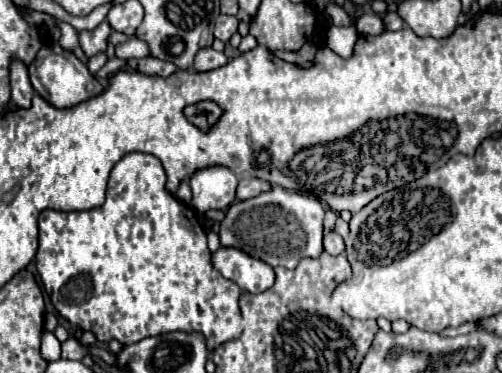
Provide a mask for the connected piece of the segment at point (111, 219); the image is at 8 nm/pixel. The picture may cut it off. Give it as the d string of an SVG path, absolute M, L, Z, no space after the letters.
M126 154L110 172L106 202L100 208L92 208L92 210L84 210L84 212L44 210L40 214L40 220L38 220L40 246L36 252L36 270L42 278L44 290L50 296L58 316L62 316L64 320L68 320L70 324L74 324L82 330L90 330L100 342L108 342L108 340L116 338L120 344L134 344L134 342L140 342L148 336L158 336L164 332L180 330L180 332L204 334L208 350L212 352L214 348L224 344L224 340L236 340L236 336L240 336L240 332L242 332L244 320L240 320L240 306L238 306L238 298L240 298L242 290L232 280L224 280L224 276L220 276L220 272L216 272L212 268L212 254L206 246L206 234L204 234L202 226L198 224L196 210L188 208L184 202L176 200L170 192L166 192L164 184L166 184L166 172L164 172L164 166L160 164L160 160L156 160L156 156L152 156L152 154Z

